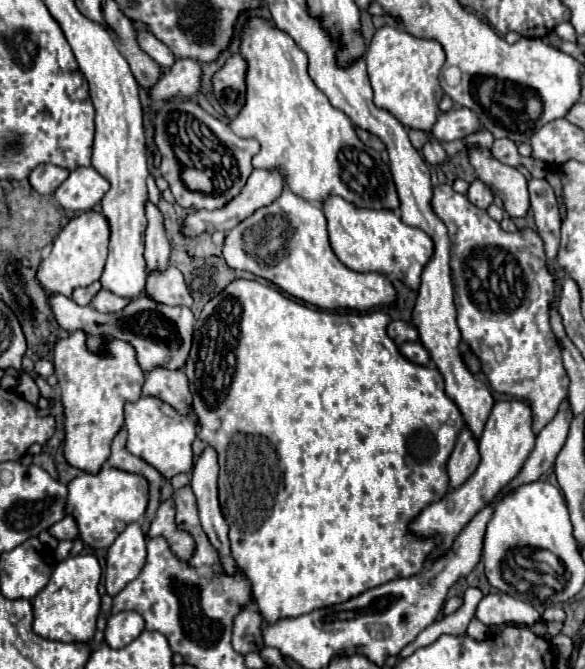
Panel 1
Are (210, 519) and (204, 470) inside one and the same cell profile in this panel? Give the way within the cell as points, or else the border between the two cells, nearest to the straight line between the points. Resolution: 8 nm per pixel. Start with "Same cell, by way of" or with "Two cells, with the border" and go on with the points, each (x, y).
Same cell, by way of (205, 496)

